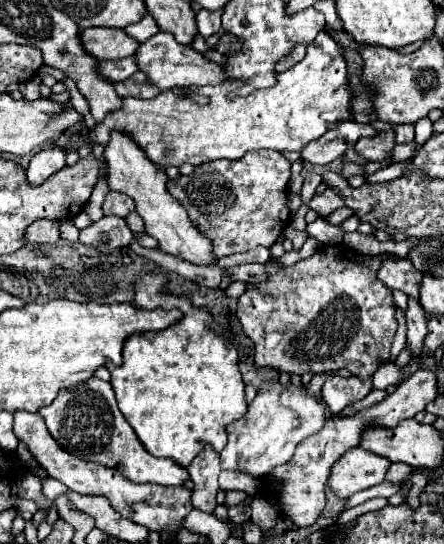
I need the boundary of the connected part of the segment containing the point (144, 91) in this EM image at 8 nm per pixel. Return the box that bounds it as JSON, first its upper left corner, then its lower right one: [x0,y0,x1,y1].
[115,71,159,99]

